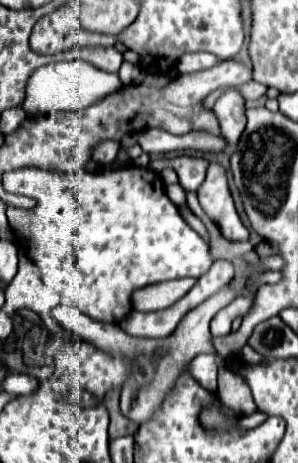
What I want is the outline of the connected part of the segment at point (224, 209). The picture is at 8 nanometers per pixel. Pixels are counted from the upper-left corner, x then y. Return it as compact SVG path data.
M210 163L206 181L198 189L198 199L206 215L220 227L220 231L228 239L248 239L248 229L242 225L236 213L236 207L228 189L226 171L220 165Z

